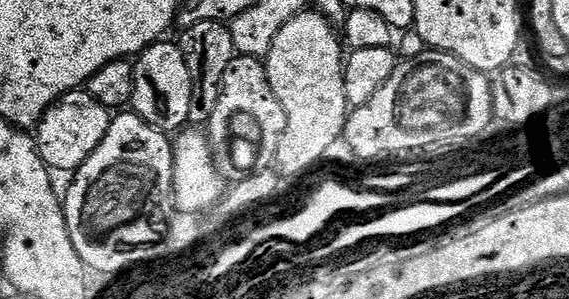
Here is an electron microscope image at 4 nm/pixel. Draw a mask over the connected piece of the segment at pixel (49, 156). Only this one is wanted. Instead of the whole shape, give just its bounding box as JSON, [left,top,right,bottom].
[33,91,112,175]

